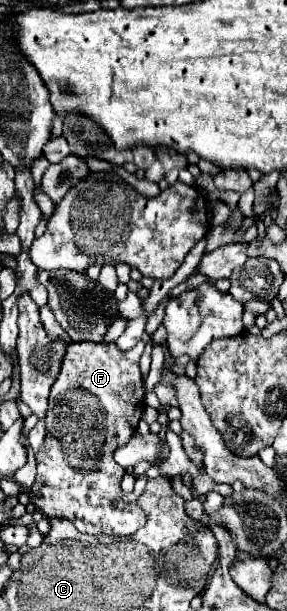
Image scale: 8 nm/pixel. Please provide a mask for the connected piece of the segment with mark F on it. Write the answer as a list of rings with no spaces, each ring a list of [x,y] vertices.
[[[140,341],[134,349],[122,353],[114,343],[68,345],[60,375],[52,385],[52,393],[48,399],[48,411],[44,417],[46,437],[40,451],[36,453],[38,473],[36,473],[36,483],[32,487],[32,501],[48,519],[62,517],[72,521],[82,533],[110,535],[110,537],[132,535],[134,531],[138,531],[138,527],[144,525],[146,515],[138,507],[138,503],[122,499],[126,493],[122,491],[120,481],[126,471],[114,461],[114,451],[130,441],[146,409],[144,383],[138,367],[144,347],[146,343]]]

